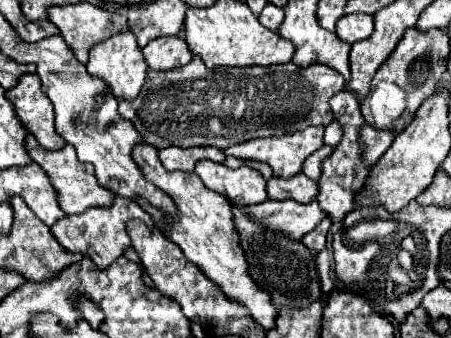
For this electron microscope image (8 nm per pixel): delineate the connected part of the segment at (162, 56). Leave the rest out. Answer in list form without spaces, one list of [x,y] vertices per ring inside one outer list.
[[[161,36],[151,40],[143,48],[143,56],[151,70],[173,70],[185,66],[193,58],[187,42],[177,36]]]

